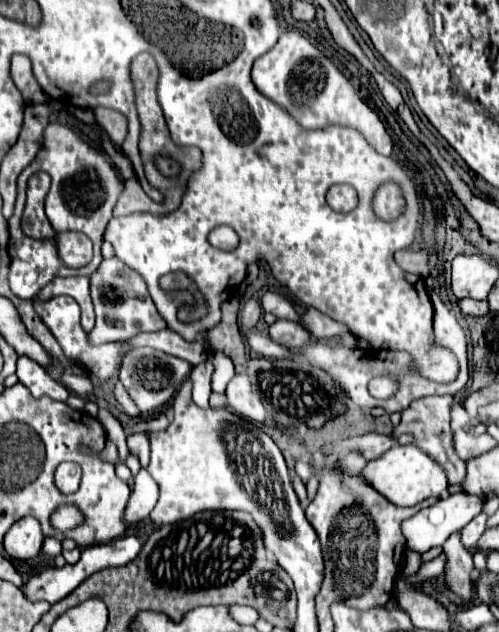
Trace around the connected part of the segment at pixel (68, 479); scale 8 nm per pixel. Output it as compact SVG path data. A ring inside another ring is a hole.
M63 462L59 464L55 472L55 484L63 494L71 494L79 488L81 482L81 468L73 462Z

